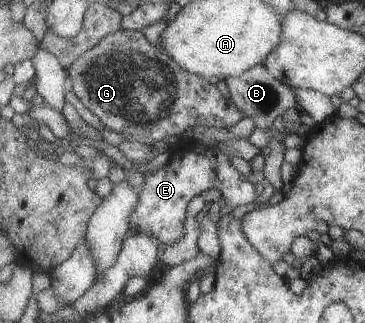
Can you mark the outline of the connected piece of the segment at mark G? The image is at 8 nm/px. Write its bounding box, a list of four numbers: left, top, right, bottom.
[67,29,246,146]

